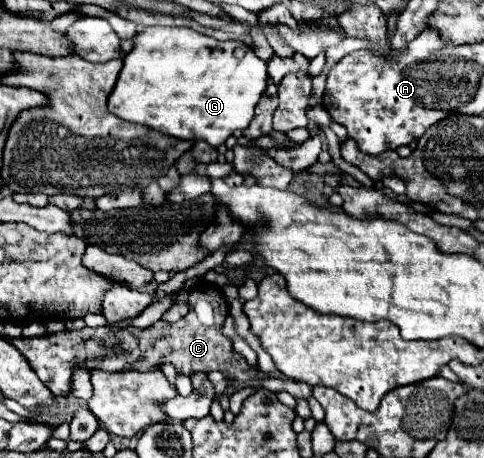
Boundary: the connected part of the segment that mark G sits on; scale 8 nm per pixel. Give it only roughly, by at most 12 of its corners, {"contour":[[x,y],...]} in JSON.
{"contour":[[147,27],[107,107],[219,147],[267,65],[243,41]]}

